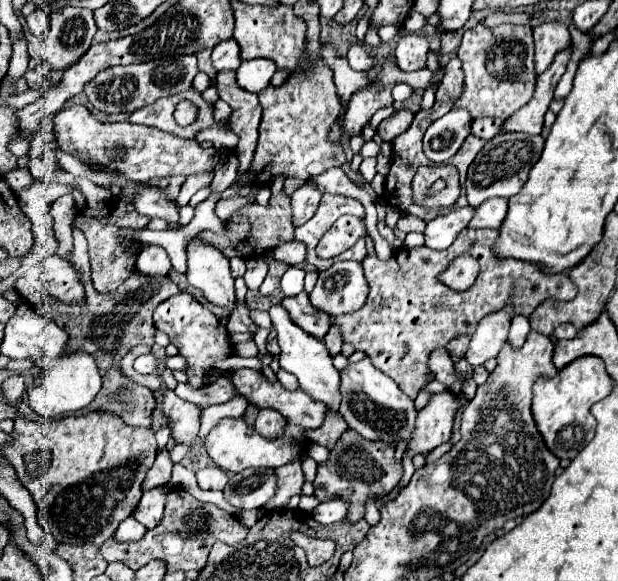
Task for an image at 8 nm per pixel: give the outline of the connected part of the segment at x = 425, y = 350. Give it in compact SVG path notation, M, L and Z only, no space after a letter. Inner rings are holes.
M465 228L457 240L447 248L447 250L431 250L427 246L417 246L417 248L403 248L397 250L387 262L381 262L377 256L365 256L363 260L363 268L365 268L365 276L369 280L369 298L367 304L359 310L359 312L351 312L347 316L337 316L333 320L333 326L341 330L343 342L353 344L355 350L365 352L375 368L379 368L381 372L385 372L389 378L393 378L399 388L415 398L417 392L425 386L425 374L427 370L427 356L439 348L445 346L451 338L459 336L459 334L473 334L479 320L491 312L501 310L507 302L509 296L513 296L513 304L515 304L515 314L525 314L529 316L545 298L555 298L555 300L571 300L577 292L575 284L571 284L571 280L565 274L545 274L539 268L535 268L529 262L521 262L515 258L499 258L495 256L493 248L495 242L499 238L499 230L489 230L489 228ZM463 254L471 254L473 258L477 258L481 270L479 276L475 280L475 284L465 290L465 292L455 292L449 286L441 284L439 274L457 258Z

